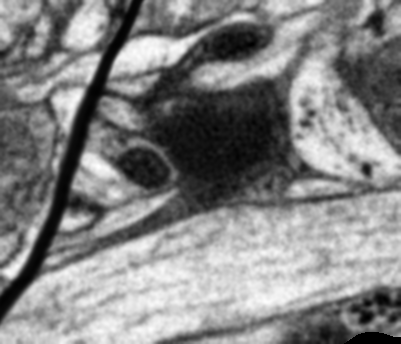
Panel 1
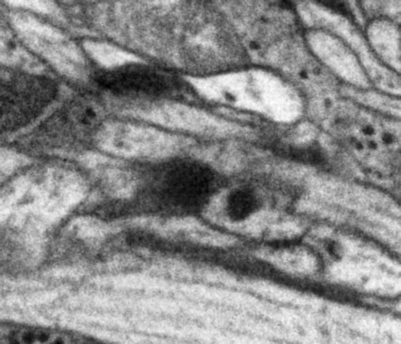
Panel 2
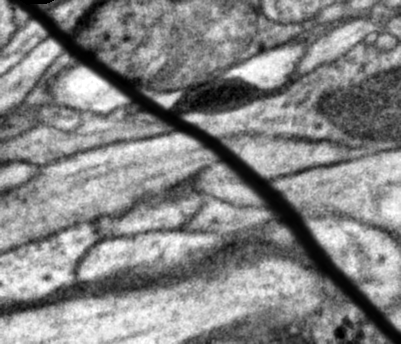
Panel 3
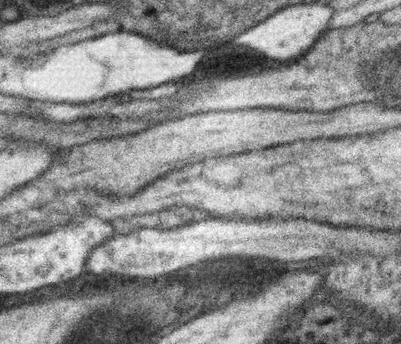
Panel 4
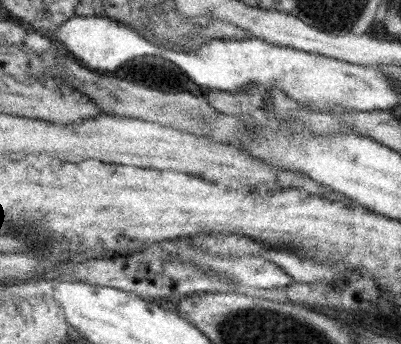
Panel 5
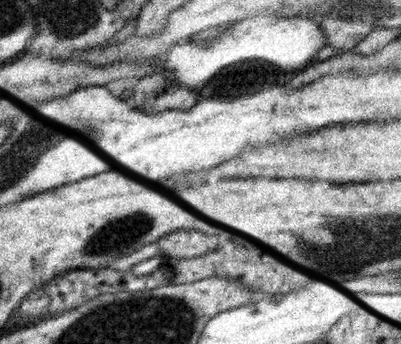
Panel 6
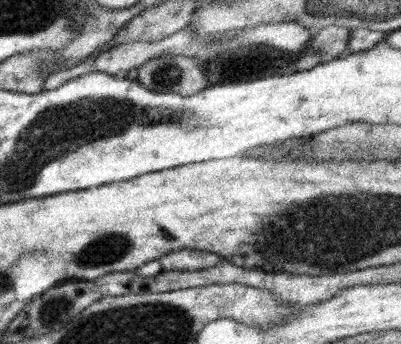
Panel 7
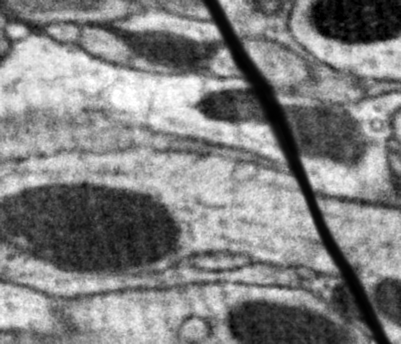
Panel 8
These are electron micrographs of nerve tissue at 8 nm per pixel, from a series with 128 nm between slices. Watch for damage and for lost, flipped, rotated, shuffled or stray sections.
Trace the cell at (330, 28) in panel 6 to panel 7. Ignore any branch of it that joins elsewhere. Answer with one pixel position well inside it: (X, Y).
(330, 42)

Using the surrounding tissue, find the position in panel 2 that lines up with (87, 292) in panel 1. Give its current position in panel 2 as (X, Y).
(294, 326)

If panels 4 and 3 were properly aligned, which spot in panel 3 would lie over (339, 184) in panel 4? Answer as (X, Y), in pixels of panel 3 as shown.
(324, 221)

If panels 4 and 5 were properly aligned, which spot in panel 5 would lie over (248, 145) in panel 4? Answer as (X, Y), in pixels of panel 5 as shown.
(140, 159)

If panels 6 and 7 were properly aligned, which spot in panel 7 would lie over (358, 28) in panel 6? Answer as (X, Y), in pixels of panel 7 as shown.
(361, 23)

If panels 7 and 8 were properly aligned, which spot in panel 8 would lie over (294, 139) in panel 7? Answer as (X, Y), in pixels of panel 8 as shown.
(118, 133)

